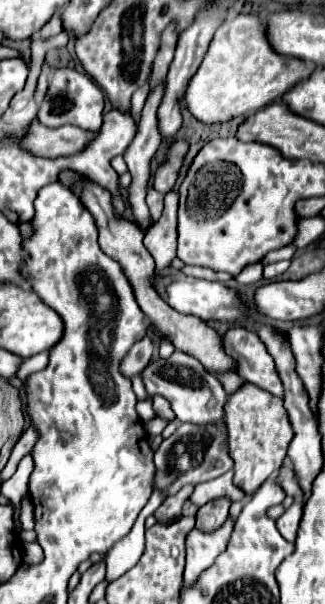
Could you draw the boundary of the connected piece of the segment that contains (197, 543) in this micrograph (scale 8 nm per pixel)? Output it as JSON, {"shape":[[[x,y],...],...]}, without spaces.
{"shape":[[[193,528],[185,540],[187,566],[185,566],[183,584],[193,584],[197,576],[205,568],[209,568],[215,562],[215,558],[225,550],[227,540],[229,536],[207,536],[201,530]]]}

